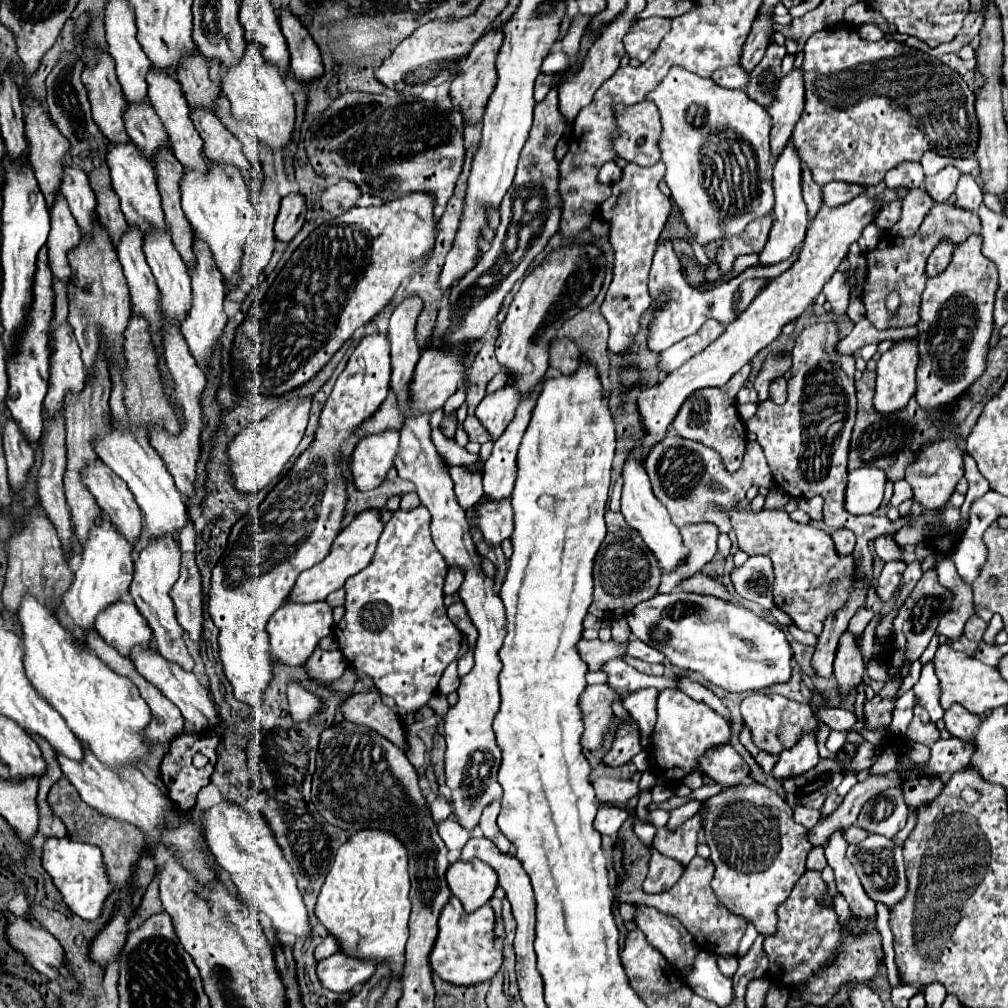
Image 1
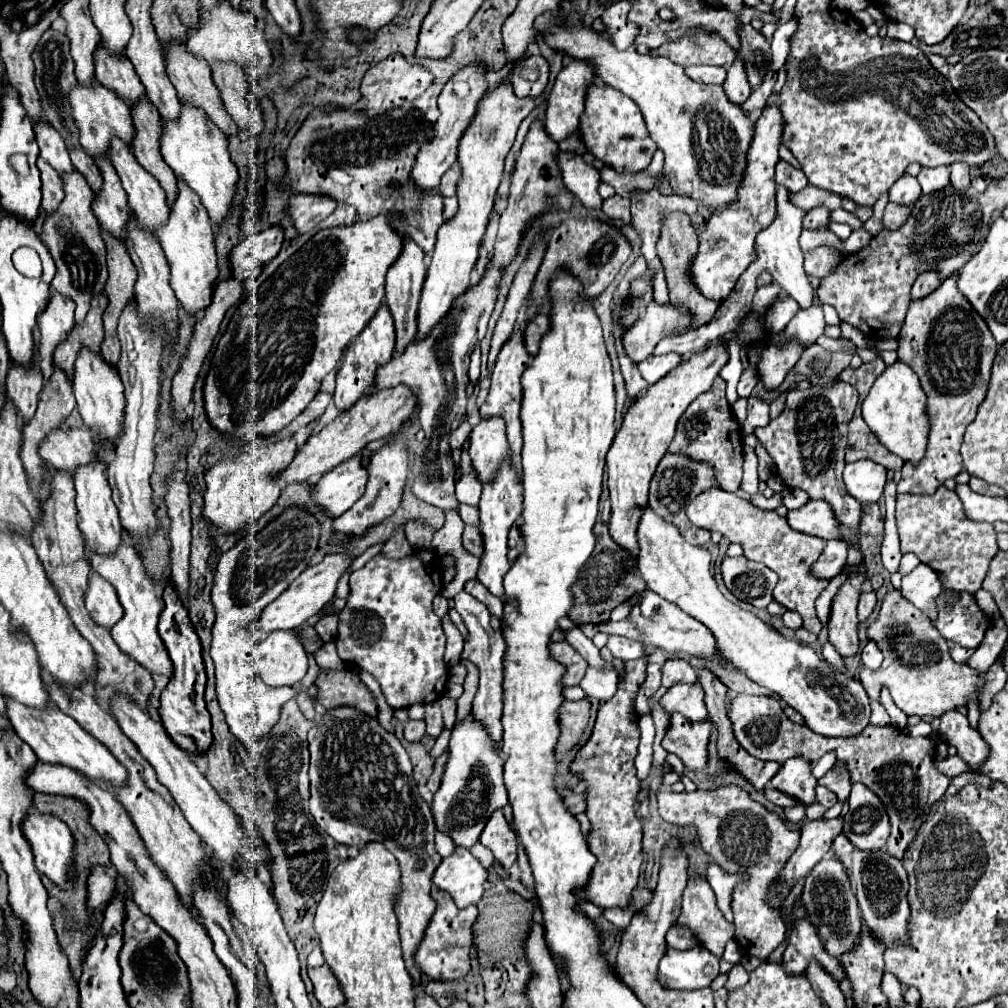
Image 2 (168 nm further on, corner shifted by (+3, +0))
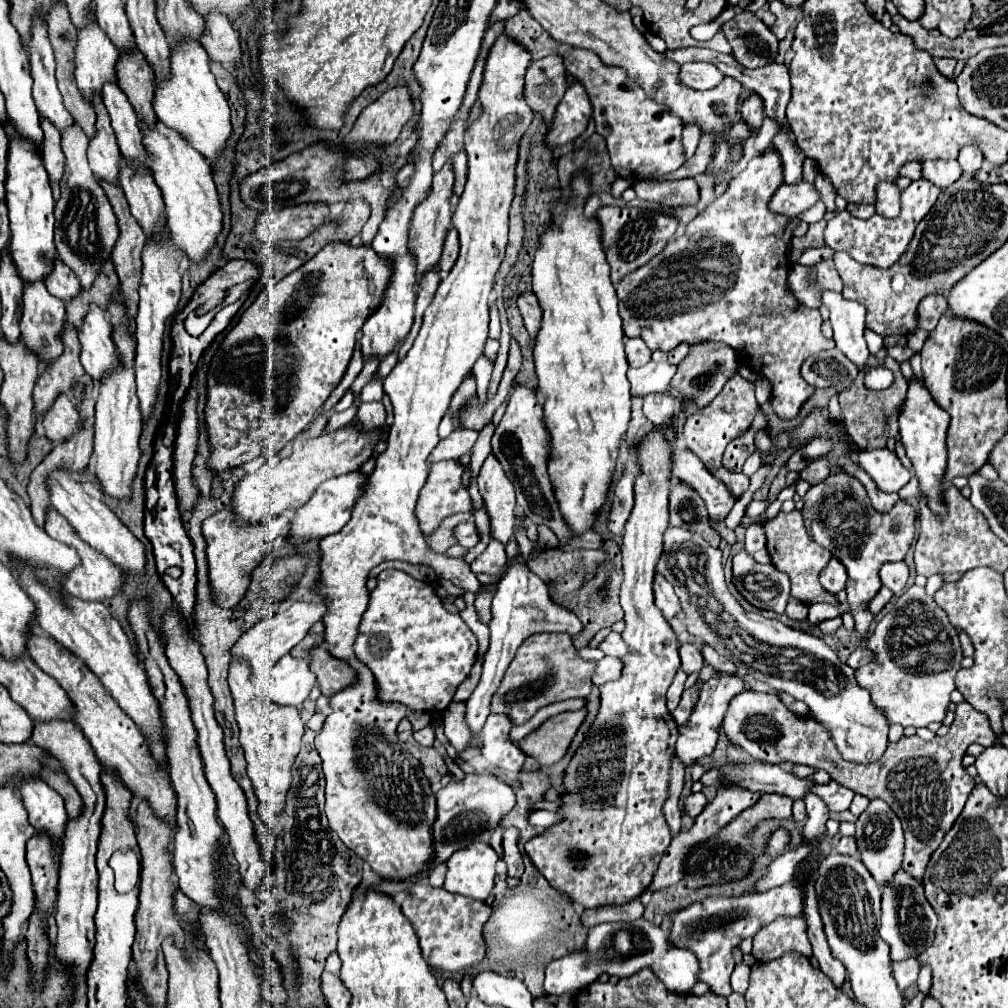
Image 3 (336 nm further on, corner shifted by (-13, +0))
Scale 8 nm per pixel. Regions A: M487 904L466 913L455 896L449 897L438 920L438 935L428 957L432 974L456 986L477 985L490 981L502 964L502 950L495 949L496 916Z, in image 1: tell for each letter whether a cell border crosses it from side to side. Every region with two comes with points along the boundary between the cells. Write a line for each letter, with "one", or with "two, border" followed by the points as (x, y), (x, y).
A: one

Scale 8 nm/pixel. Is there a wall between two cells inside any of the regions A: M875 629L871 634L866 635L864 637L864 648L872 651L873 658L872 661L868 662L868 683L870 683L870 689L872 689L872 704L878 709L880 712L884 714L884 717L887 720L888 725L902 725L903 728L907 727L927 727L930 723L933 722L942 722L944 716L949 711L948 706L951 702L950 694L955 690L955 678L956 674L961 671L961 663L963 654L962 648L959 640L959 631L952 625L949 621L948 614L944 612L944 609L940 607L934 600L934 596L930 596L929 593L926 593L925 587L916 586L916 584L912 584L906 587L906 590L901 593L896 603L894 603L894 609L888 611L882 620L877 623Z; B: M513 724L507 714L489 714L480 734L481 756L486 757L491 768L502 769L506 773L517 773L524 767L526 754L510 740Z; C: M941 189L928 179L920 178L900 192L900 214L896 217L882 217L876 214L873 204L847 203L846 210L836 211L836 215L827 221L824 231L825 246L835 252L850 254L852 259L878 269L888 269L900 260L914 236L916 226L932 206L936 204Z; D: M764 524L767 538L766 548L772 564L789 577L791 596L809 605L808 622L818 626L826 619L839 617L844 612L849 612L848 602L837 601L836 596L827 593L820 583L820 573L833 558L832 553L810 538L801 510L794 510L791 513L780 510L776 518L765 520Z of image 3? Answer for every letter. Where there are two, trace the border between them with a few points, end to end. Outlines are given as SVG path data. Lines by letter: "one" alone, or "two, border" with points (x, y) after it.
A: one
B: one
C: two, border (846, 210), (858, 218), (867, 218), (875, 214)
D: two, border (838, 603), (820, 602), (812, 603), (809, 606)

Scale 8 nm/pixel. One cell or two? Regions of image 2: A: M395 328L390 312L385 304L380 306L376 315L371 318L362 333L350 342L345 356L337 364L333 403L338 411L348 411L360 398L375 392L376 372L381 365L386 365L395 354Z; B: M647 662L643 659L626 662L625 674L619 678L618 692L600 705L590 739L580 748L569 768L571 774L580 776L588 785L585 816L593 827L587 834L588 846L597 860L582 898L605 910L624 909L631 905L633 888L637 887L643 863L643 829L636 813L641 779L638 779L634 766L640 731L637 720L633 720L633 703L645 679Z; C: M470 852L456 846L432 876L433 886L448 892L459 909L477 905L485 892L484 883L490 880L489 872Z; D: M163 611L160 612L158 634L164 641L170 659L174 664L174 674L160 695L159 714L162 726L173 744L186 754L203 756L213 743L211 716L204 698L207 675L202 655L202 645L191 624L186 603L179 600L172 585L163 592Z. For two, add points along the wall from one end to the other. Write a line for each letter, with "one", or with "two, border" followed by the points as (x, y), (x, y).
A: one
B: one
C: one
D: one

